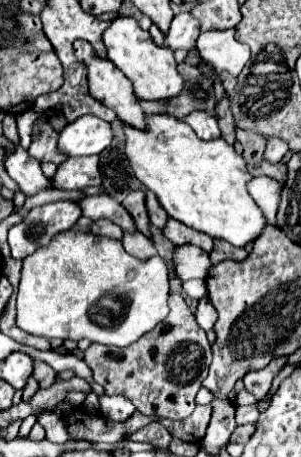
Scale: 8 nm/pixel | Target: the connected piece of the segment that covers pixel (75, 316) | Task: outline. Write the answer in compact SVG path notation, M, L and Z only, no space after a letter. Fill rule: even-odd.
M80 230L62 232L46 248L38 248L38 252L24 260L16 302L16 324L28 334L48 340L70 338L78 342L88 338L90 342L124 348L168 316L168 274L170 268L166 260L160 256L148 260L128 256L120 240ZM104 296L122 296L126 314L124 318L110 318L106 326L100 326L100 318L96 318L100 314L94 314L92 306Z

